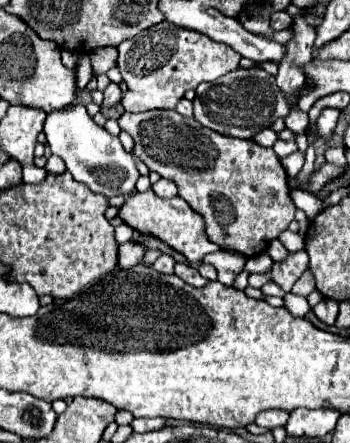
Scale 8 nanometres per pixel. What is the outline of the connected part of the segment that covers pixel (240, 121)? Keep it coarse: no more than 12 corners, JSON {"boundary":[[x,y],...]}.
{"boundary":[[264,69],[200,83],[194,117],[252,139],[290,105]]}

